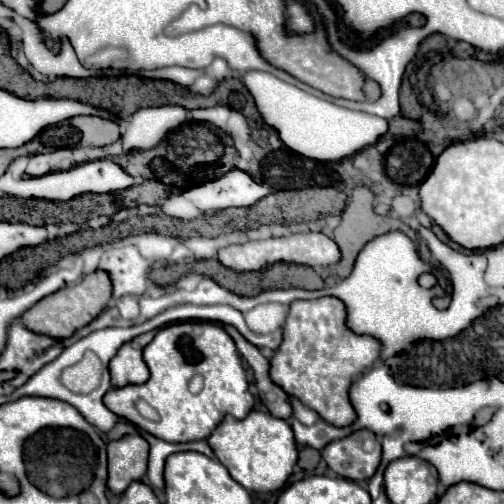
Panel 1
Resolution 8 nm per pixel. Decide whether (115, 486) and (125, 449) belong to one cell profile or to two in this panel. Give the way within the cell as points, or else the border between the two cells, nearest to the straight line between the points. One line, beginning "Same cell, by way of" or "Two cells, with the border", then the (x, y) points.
Same cell, by way of (115, 467), (125, 463)

